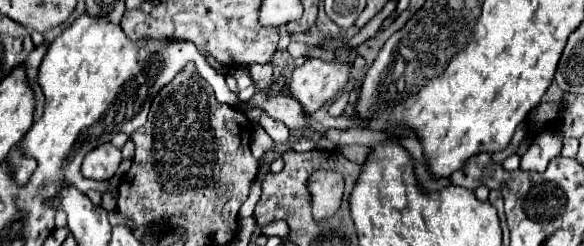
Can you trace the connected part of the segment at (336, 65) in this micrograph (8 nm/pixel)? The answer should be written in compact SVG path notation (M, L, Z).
M308 59L304 65L296 67L288 81L288 91L284 95L296 99L304 115L318 111L326 101L330 101L348 83L348 63L344 61L320 61Z

